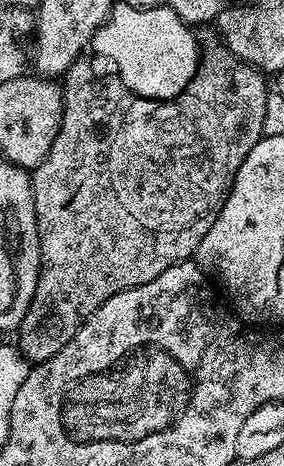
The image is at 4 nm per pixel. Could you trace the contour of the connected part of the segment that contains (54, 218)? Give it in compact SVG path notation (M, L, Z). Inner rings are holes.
M219 44L214 50L206 54L206 62L202 65L202 74L178 102L166 102L166 106L158 106L158 102L146 102L131 109L131 114L125 118L122 115L124 107L124 91L116 86L116 80L112 76L78 76L74 82L74 91L65 95L62 103L62 123L60 132L56 132L56 140L52 140L52 148L44 156L39 166L33 167L32 181L34 183L34 211L38 221L38 247L42 253L42 264L38 267L38 283L36 292L32 296L32 304L28 312L24 312L24 320L16 328L18 340L16 346L23 357L30 364L47 362L82 326L83 321L104 300L116 296L133 286L148 284L148 280L156 280L160 272L172 268L178 262L193 259L198 251L200 240L212 228L216 216L224 208L224 204L230 195L232 184L236 180L236 172L240 164L244 164L244 156L252 152L252 148L264 136L265 128L265 104L268 93L266 86L267 75L256 72L249 62L242 62L226 49L225 45Z

